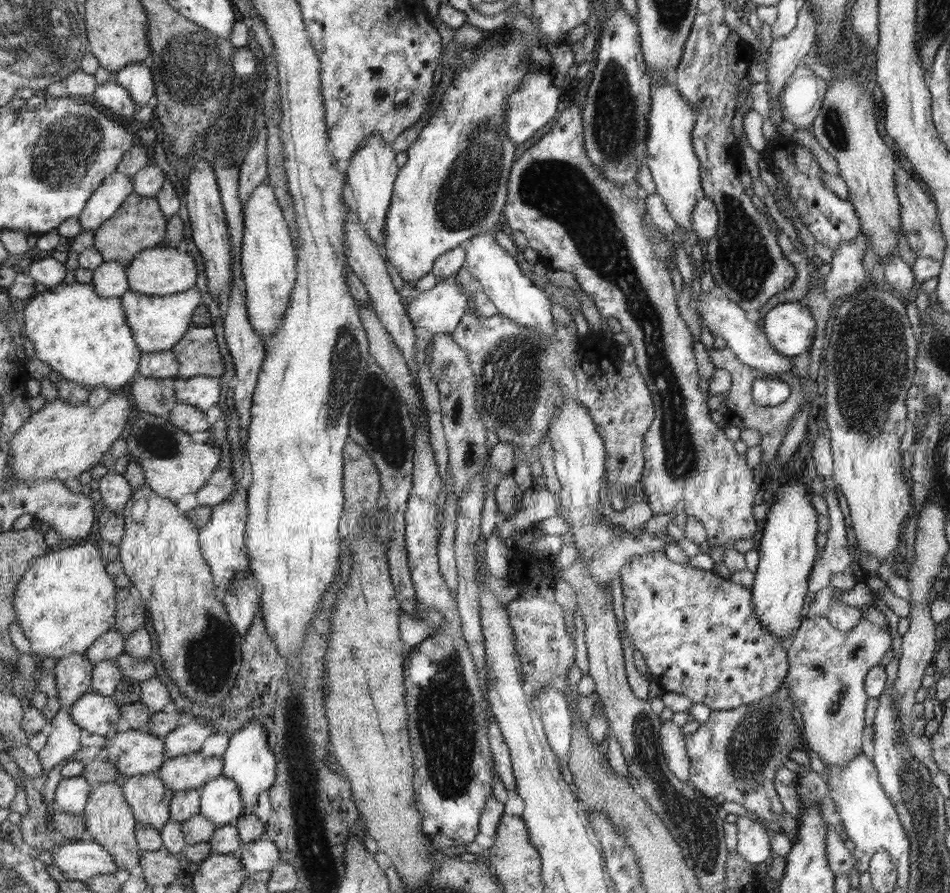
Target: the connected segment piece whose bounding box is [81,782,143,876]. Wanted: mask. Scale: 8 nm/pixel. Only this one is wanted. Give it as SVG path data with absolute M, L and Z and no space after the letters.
M115 782L94 786L91 790L91 799L87 802L81 817L84 819L87 839L104 847L116 860L115 863L119 870L126 870L126 872L130 872L130 876L134 876L143 870L139 863L140 858L143 857L142 850L135 837L135 828L139 822L123 794L123 788Z

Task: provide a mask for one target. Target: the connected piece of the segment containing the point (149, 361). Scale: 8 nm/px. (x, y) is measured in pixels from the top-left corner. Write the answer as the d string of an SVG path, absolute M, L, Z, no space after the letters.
M171 350L159 352L144 352L139 358L140 376L156 379L176 379L180 370L180 363Z

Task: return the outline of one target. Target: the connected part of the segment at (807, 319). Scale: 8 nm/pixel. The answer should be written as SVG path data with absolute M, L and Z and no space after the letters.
M803 302L778 304L764 318L768 342L778 354L795 357L811 350L816 323Z

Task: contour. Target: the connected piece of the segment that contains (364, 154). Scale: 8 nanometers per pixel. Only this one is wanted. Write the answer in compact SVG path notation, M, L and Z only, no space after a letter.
M372 135L349 158L349 162L346 165L346 182L347 186L351 188L350 196L353 200L354 209L359 214L364 230L368 231L368 236L376 242L376 246L380 247L380 254L383 255L384 262L387 262L388 270L390 271L391 279L395 283L396 290L399 292L400 298L404 298L404 304L406 304L407 298L416 290L416 286L400 279L398 271L390 265L388 256L386 256L386 249L384 249L387 233L387 212L390 209L391 198L393 197L392 186L395 186L394 180L398 180L396 174L399 174L398 164L396 164L396 154L392 150L392 145L387 143L380 135Z

